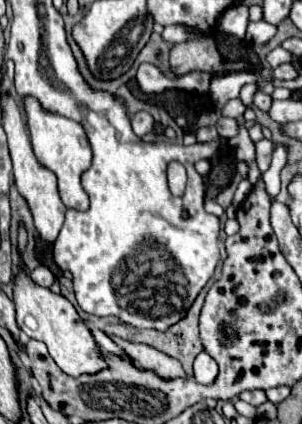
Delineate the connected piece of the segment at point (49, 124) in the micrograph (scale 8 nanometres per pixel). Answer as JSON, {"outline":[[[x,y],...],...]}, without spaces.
{"outline":[[[25,97],[23,99],[25,109],[27,109],[27,123],[29,123],[29,135],[31,135],[31,145],[35,151],[37,161],[45,167],[51,169],[57,177],[59,185],[59,195],[65,207],[77,209],[77,211],[87,211],[89,209],[89,197],[81,187],[81,175],[91,167],[91,147],[89,139],[85,135],[85,129],[81,123],[55,115],[55,113],[45,113],[39,105],[37,99]]]}

